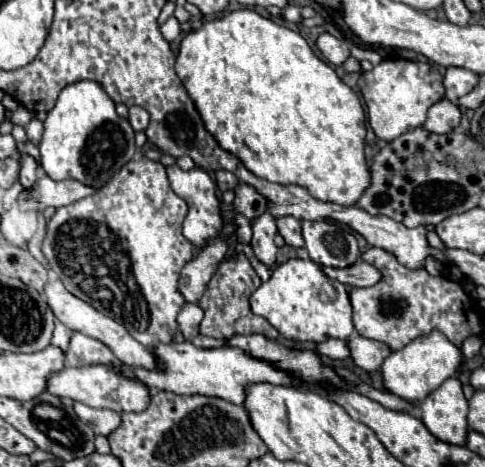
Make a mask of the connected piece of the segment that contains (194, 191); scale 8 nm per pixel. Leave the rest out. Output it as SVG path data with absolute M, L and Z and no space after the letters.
M175 164L175 166L167 168L167 174L169 174L169 182L171 182L171 188L175 190L175 194L181 196L189 206L189 214L183 222L183 236L195 246L205 246L207 238L213 238L221 230L221 224L219 224L219 220L221 220L221 202L217 196L215 181L207 171L203 168L197 168L197 166L193 170L185 172Z

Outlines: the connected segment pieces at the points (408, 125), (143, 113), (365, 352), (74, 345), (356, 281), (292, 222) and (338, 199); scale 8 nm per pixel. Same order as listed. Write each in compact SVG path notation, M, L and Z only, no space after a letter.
M383 60L371 72L361 72L359 90L361 90L363 98L365 98L367 112L369 112L369 124L373 128L375 136L379 140L393 142L401 134L411 132L411 130L423 126L423 122L427 118L427 110L445 96L445 88L443 88L441 80L443 80L443 76L439 74L439 70L433 64L413 62L413 60Z
M131 106L129 108L129 124L133 130L145 130L149 124L149 112L141 106Z
M357 332L351 334L347 346L351 350L351 358L353 358L355 366L359 366L361 370L367 370L367 372L379 370L383 360L391 354L391 350L383 342L363 338Z
M75 332L71 338L71 344L67 348L67 364L75 366L75 368L83 368L83 366L93 366L93 364L103 364L103 366L111 366L117 362L115 354L99 340L89 338L81 332Z
M355 262L349 268L329 268L329 266L321 266L323 274L329 276L331 280L337 280L341 284L347 286L373 286L379 282L381 274L377 272L377 268L373 268L367 262Z
M283 216L277 220L277 228L279 228L279 234L285 238L285 244L293 248L305 246L305 240L301 236L301 220L293 216Z
M243 8L243 10L235 10L225 14L223 18L217 20L207 20L201 24L201 28L191 30L179 44L179 54L177 54L177 62L175 62L175 72L181 78L191 102L195 104L195 108L199 110L205 128L213 134L213 138L219 142L219 146L231 154L235 154L245 166L247 170L251 170L255 176L265 178L269 182L275 184L295 184L295 186L303 186L305 190L309 190L311 196L323 200L323 202L335 202L341 206L353 206L359 196L363 194L363 190L369 186L369 170L367 170L367 162L363 156L363 146L365 146L365 114L363 108L359 104L359 96L341 82L341 78L335 74L335 70L321 62L313 50L309 48L309 44L305 42L305 38L281 24L275 24L269 18L263 18L261 14L257 14L253 8Z

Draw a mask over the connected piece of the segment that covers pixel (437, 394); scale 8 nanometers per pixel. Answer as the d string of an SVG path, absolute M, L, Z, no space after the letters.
M447 378L437 390L433 390L423 402L421 402L421 420L427 426L427 430L437 436L443 442L449 444L465 444L465 436L467 436L467 398L463 396L463 388L459 378Z

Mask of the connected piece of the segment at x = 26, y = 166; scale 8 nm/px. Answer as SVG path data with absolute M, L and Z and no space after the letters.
M25 156L25 160L23 160L23 166L21 166L21 174L19 174L23 188L29 188L29 186L33 186L33 182L37 180L37 168L39 168L37 160L35 160L33 156Z

